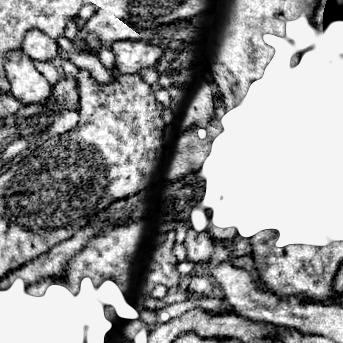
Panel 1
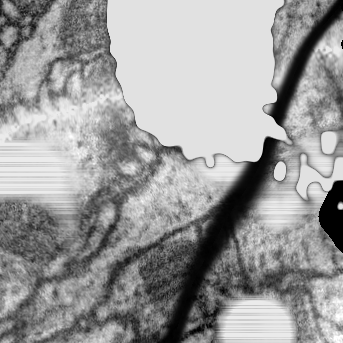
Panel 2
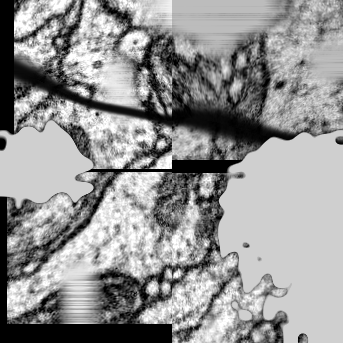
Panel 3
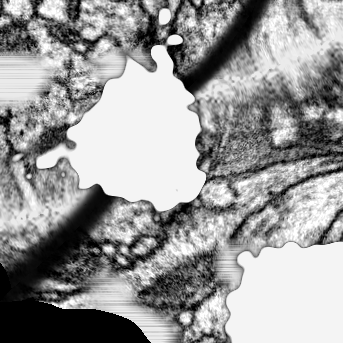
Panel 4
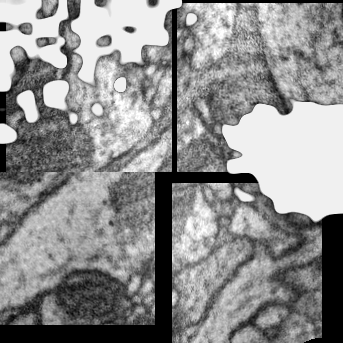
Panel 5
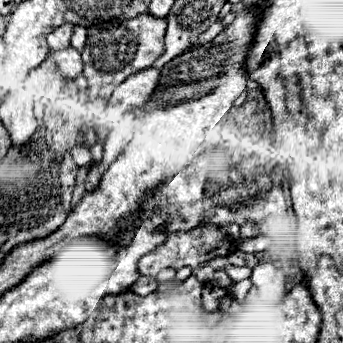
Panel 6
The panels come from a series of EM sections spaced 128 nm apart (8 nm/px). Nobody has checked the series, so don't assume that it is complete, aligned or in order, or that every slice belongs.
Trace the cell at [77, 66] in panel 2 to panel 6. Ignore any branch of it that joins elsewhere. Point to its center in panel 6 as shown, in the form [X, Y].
[61, 38]

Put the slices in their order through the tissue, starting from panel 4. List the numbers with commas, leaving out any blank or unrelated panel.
4, 3, 5, 1, 2, 6

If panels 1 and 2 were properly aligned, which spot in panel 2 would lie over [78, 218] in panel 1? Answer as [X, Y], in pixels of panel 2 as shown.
[74, 240]

